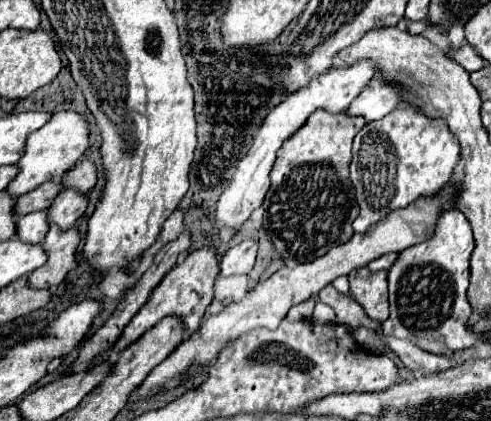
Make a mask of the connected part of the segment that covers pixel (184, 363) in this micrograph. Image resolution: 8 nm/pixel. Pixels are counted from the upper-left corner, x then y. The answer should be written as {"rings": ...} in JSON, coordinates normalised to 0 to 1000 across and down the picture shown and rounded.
{"rings":[[[862,470],[862,475],[849,475],[845,485],[833,485],[829,494],[813,494],[796,508],[788,508],[780,523],[772,523],[772,532],[760,532],[743,556],[723,556],[707,580],[695,580],[695,584],[682,584],[674,589],[662,608],[654,613],[642,613],[633,622],[633,632],[625,627],[609,627],[601,637],[572,637],[564,641],[548,665],[540,670],[527,670],[519,684],[511,684],[495,713],[487,717],[470,717],[466,727],[458,727],[446,746],[422,755],[409,779],[389,793],[385,808],[369,812],[352,836],[348,846],[328,860],[299,898],[295,907],[279,922],[279,936],[283,945],[299,950],[308,945],[312,936],[328,931],[332,922],[348,922],[356,917],[373,884],[381,884],[381,874],[389,874],[389,865],[430,865],[442,855],[446,836],[454,831],[454,822],[479,803],[479,798],[491,798],[495,789],[507,789],[511,779],[523,779],[523,774],[540,774],[548,784],[560,784],[568,774],[568,765],[585,751],[589,732],[601,727],[601,722],[613,722],[621,713],[629,713],[633,703],[646,703],[666,675],[674,675],[682,660],[690,656],[703,656],[711,651],[715,641],[723,637],[735,637],[735,632],[747,632],[756,618],[788,603],[788,599],[821,599],[853,575],[866,575],[870,565],[882,561],[886,551],[886,537],[890,537],[890,518],[902,508],[902,485],[890,475],[890,470]]]}

